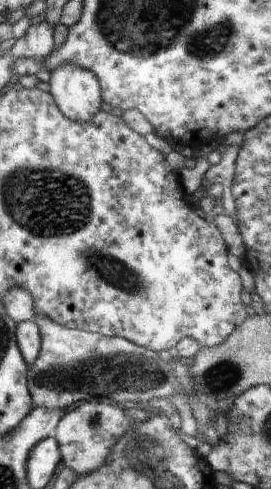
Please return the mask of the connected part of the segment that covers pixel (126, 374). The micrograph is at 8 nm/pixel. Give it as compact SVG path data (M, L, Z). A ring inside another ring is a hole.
M35 316L41 333L41 348L38 359L29 367L29 392L36 408L50 412L68 410L85 401L109 397L112 403L146 403L152 399L170 401L172 396L182 392L182 386L174 374L173 366L163 362L156 352L140 347L121 337L108 337L82 329L70 329L52 322L50 318Z

